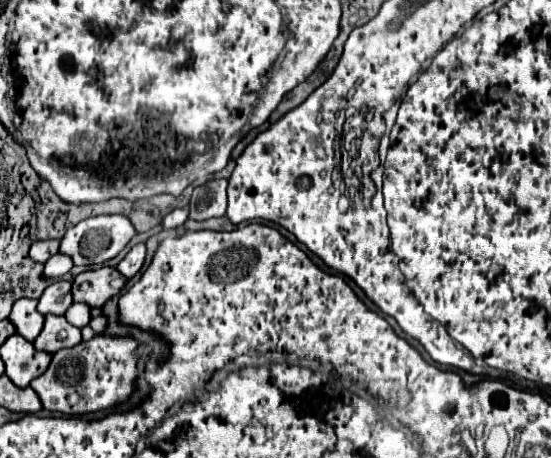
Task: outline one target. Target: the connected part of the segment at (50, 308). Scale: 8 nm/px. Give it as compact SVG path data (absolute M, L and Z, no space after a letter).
M64 280L50 284L38 300L38 312L40 314L64 314L72 304L70 288L72 284Z

